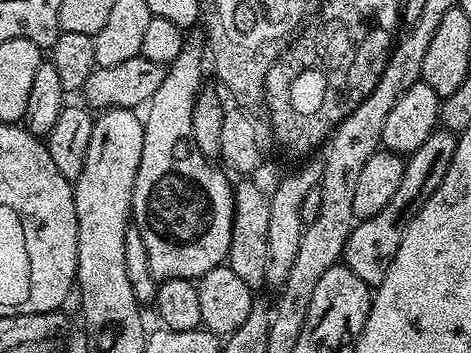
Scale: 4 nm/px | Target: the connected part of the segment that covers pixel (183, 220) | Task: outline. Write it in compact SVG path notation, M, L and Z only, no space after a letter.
M187 43L180 55L176 55L176 59L168 66L164 83L160 83L156 95L152 95L148 102L145 110L147 113L144 113L144 147L132 195L132 224L139 228L144 250L147 251L148 267L159 282L168 279L194 281L212 271L212 267L223 264L230 256L234 222L234 189L230 185L231 178L221 168L218 170L218 165L213 160L200 153L193 139L194 102L196 94L204 85L202 57L204 61L203 50L201 53L194 43Z

